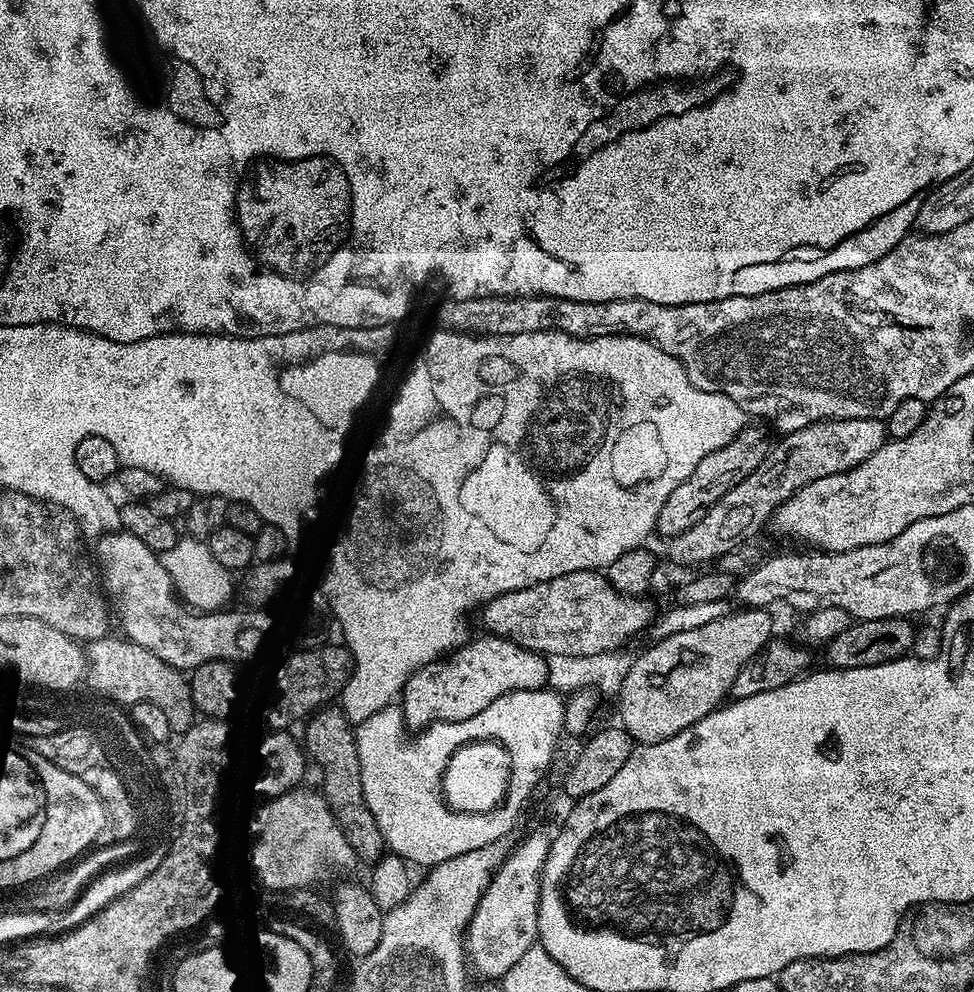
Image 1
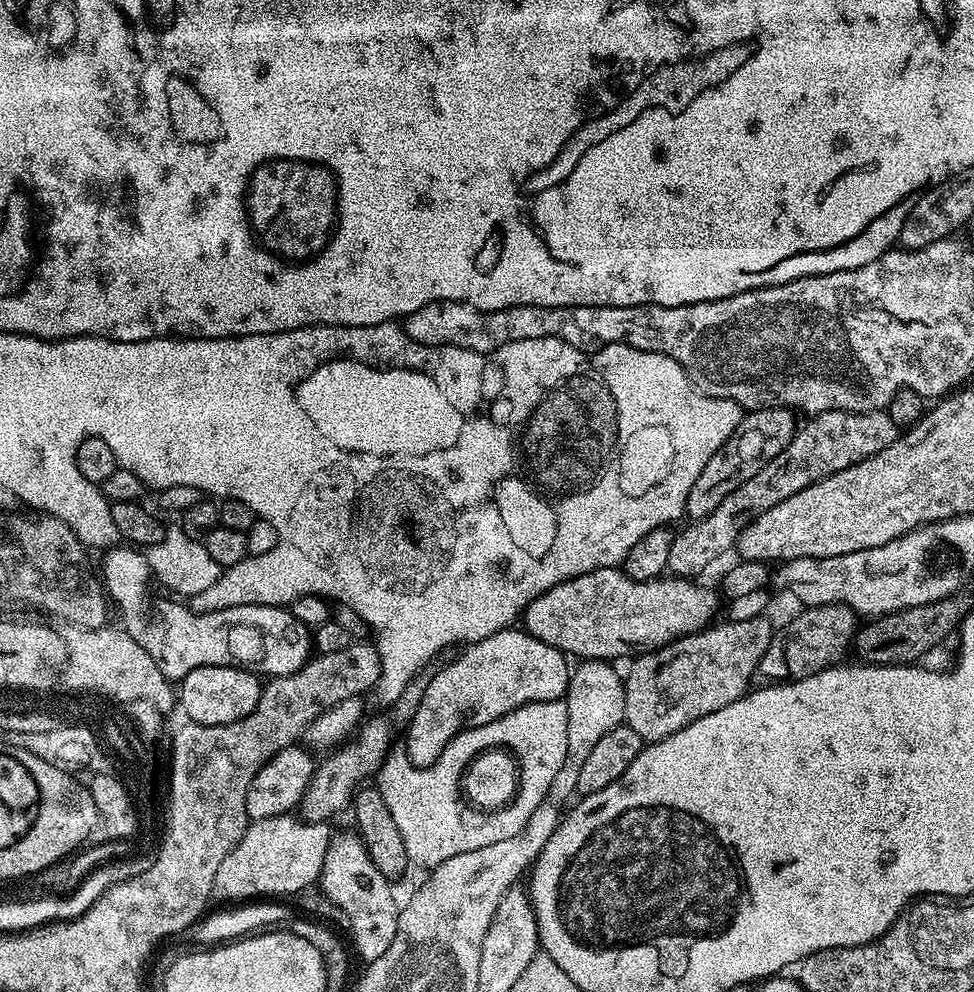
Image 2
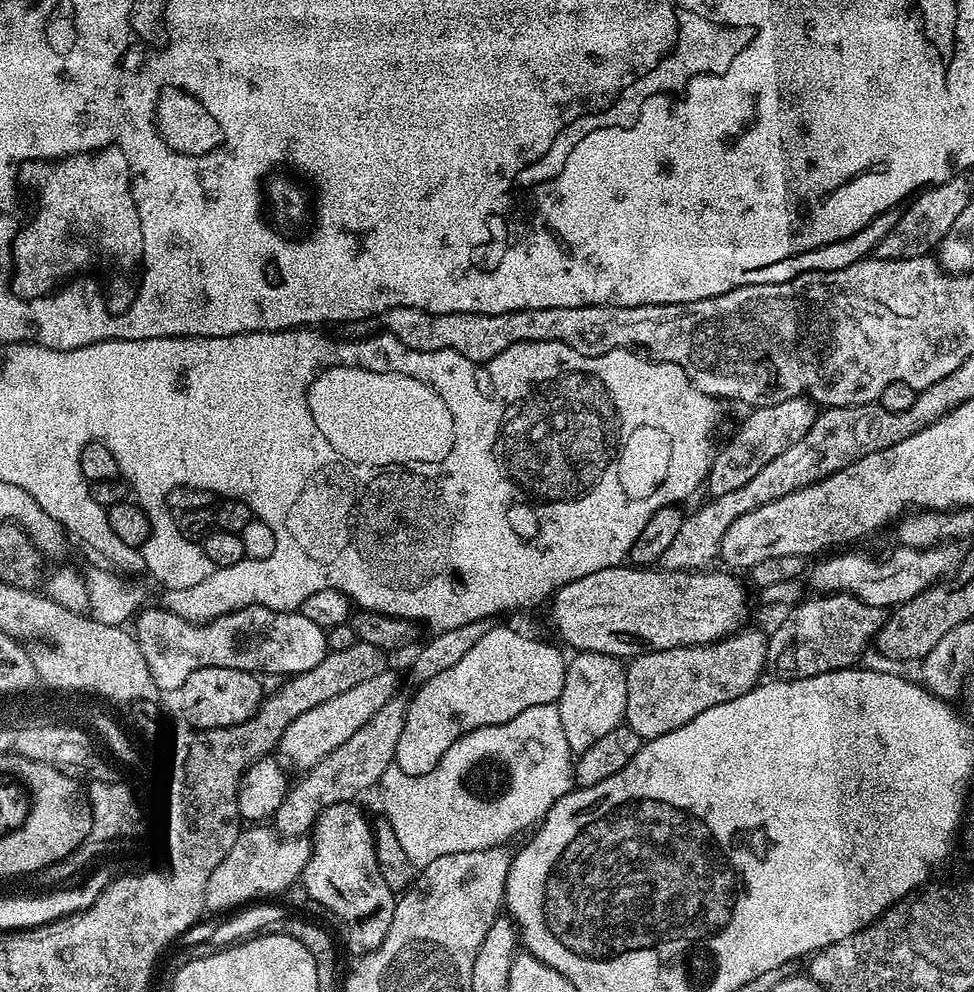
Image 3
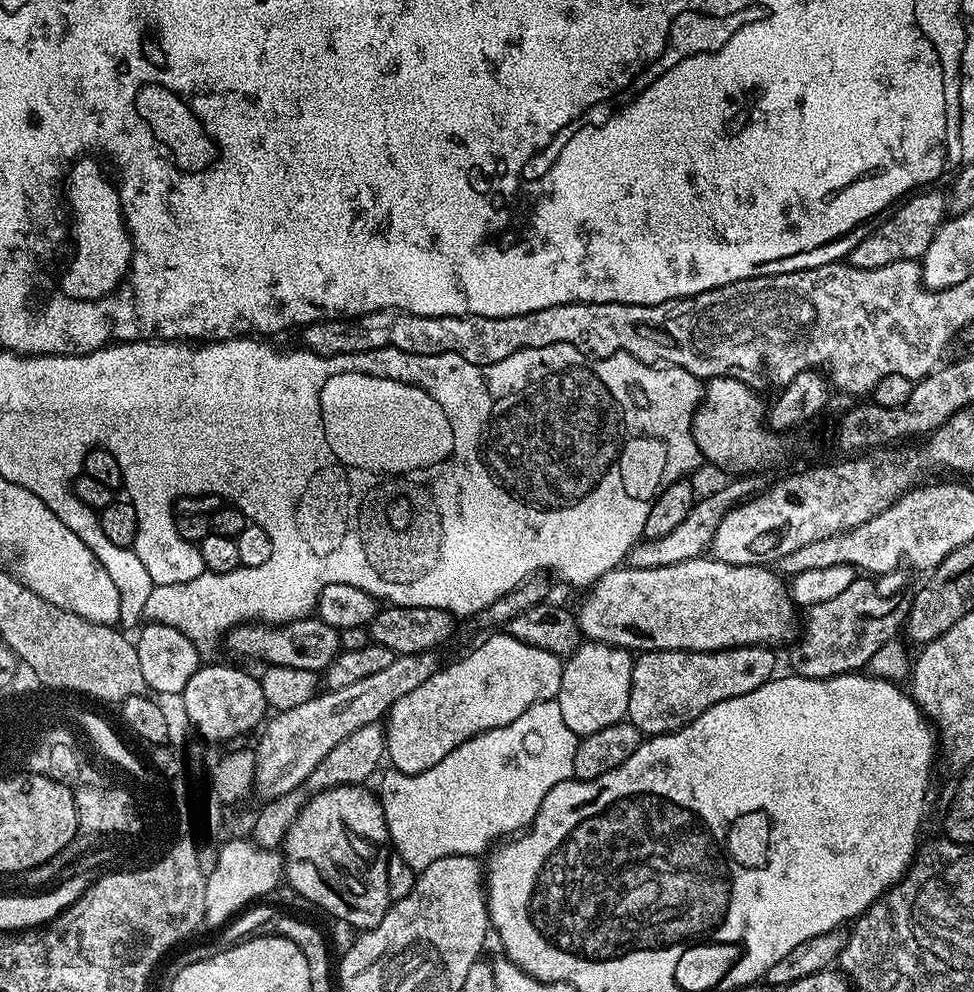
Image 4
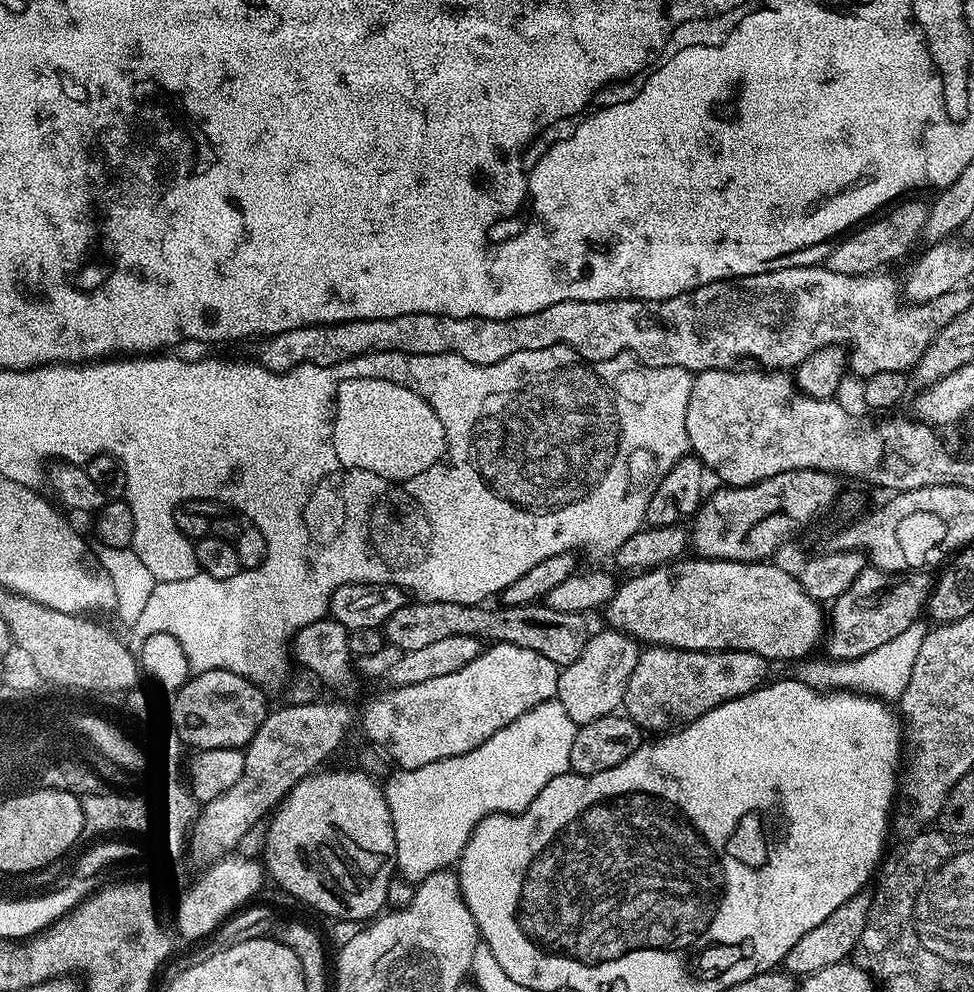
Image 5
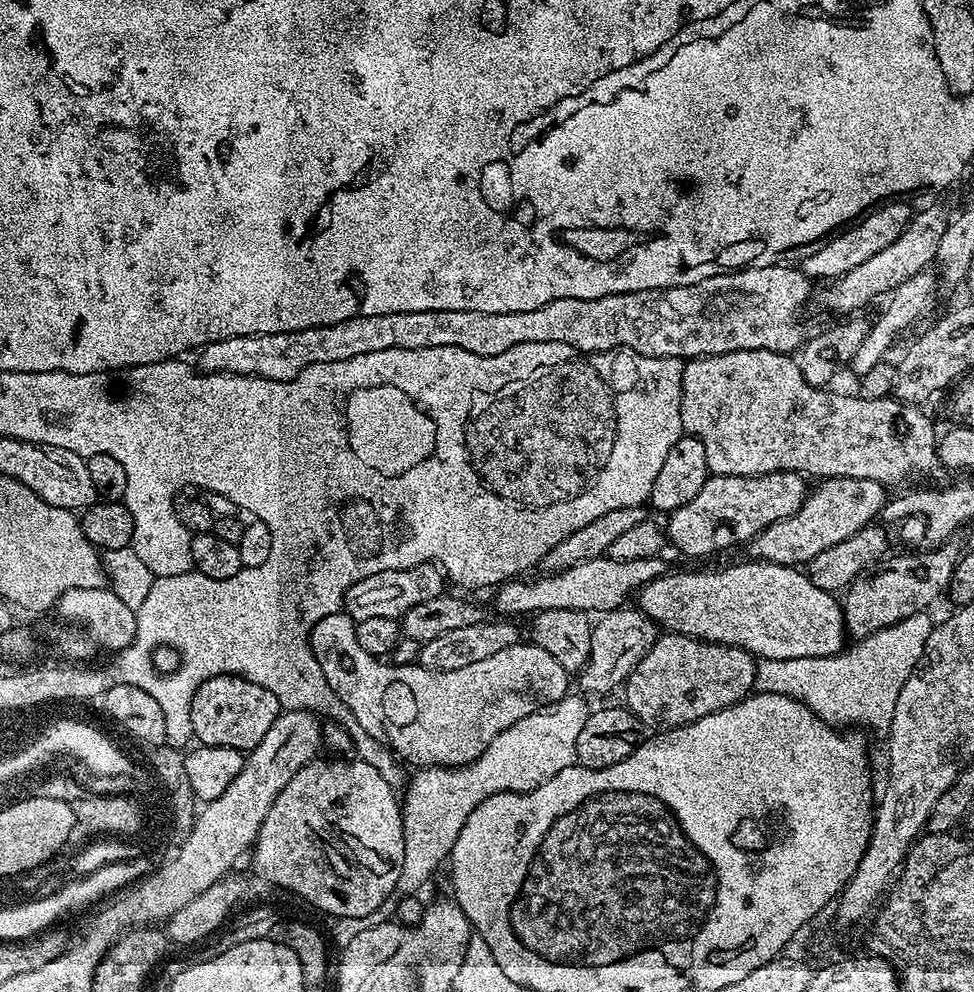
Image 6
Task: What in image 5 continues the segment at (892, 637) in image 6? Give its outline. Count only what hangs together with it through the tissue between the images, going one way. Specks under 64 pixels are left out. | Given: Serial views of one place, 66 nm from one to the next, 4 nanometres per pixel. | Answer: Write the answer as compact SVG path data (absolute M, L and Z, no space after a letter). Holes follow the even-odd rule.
M917 622L906 626L906 630L902 630L902 634L898 634L895 638L890 638L890 642L883 643L876 650L870 650L868 654L862 654L862 658L853 660L809 659L799 665L801 668L798 672L798 679L812 688L821 690L847 690L866 696L875 696L876 699L885 702L899 701L910 682L910 674L914 674L914 662L918 658L918 649L922 647L922 638L926 638L929 631L928 624Z

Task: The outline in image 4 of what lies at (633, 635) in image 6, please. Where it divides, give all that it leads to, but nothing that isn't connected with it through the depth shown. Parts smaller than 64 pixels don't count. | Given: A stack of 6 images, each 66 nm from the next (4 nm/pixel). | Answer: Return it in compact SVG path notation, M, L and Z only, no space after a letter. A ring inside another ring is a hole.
M595 642L581 643L579 648L563 661L562 686L558 686L555 701L558 710L562 710L562 718L566 721L566 726L570 726L570 730L577 738L598 734L598 730L606 730L606 726L614 726L627 717L633 663L633 653L627 648Z

